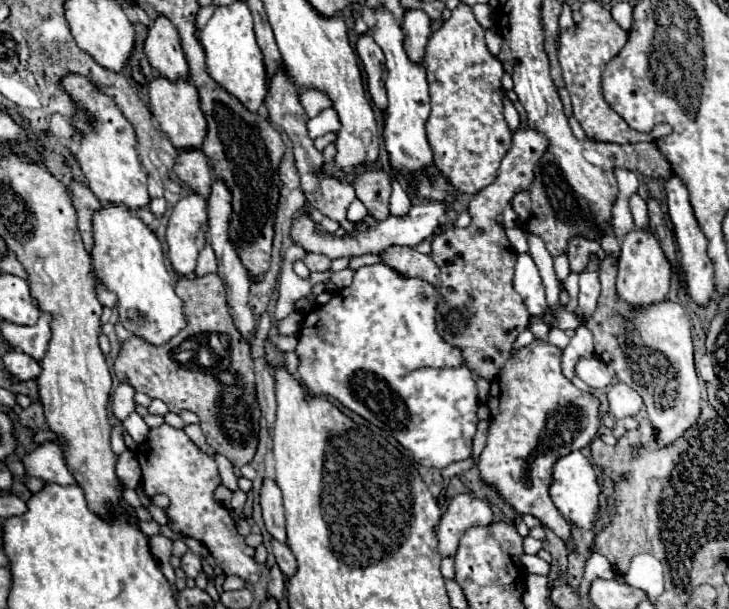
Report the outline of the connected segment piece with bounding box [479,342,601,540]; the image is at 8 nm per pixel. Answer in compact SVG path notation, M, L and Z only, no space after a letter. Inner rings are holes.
M533 342L517 352L501 368L499 376L491 380L487 398L491 410L491 426L487 446L479 458L479 472L487 484L493 484L497 492L515 508L519 514L533 514L543 526L549 526L559 538L567 540L571 534L569 522L553 506L547 486L551 484L551 464L567 452L585 448L597 434L599 428L599 402L587 392L581 392L561 374L561 350L549 342Z

